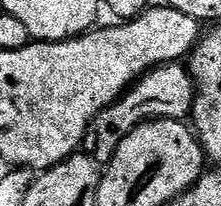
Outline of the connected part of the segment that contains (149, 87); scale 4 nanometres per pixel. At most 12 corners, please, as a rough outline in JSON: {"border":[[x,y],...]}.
{"border":[[181,62],[146,72],[91,121],[81,150],[105,165],[141,123],[185,120],[194,76]]}

